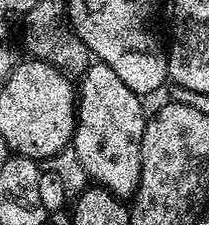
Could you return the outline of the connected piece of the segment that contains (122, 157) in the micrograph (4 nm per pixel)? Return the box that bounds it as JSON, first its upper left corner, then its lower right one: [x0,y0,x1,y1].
[72,60,148,200]

